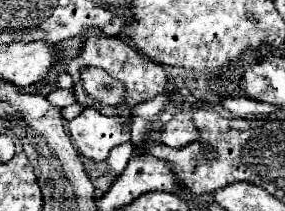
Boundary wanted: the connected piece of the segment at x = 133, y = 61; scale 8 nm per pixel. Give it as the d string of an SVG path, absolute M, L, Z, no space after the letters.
M95 35L95 37L87 37L83 41L83 47L79 51L77 57L73 57L69 63L67 63L67 73L75 79L75 85L73 85L73 93L75 93L75 99L77 103L81 103L83 107L94 107L99 109L101 113L105 115L113 115L113 107L105 107L105 105L98 105L94 103L94 99L91 99L83 85L81 85L81 77L79 77L79 69L85 67L85 65L95 65L95 67L101 67L105 69L110 75L113 75L116 79L125 83L127 87L127 99L123 103L123 107L119 107L119 117L125 117L125 119L131 119L133 113L131 109L147 99L153 99L157 93L161 93L167 85L167 73L165 69L155 63L155 61L149 61L147 57L139 55L135 49L131 49L125 41L121 41L119 37L109 37L109 35Z

